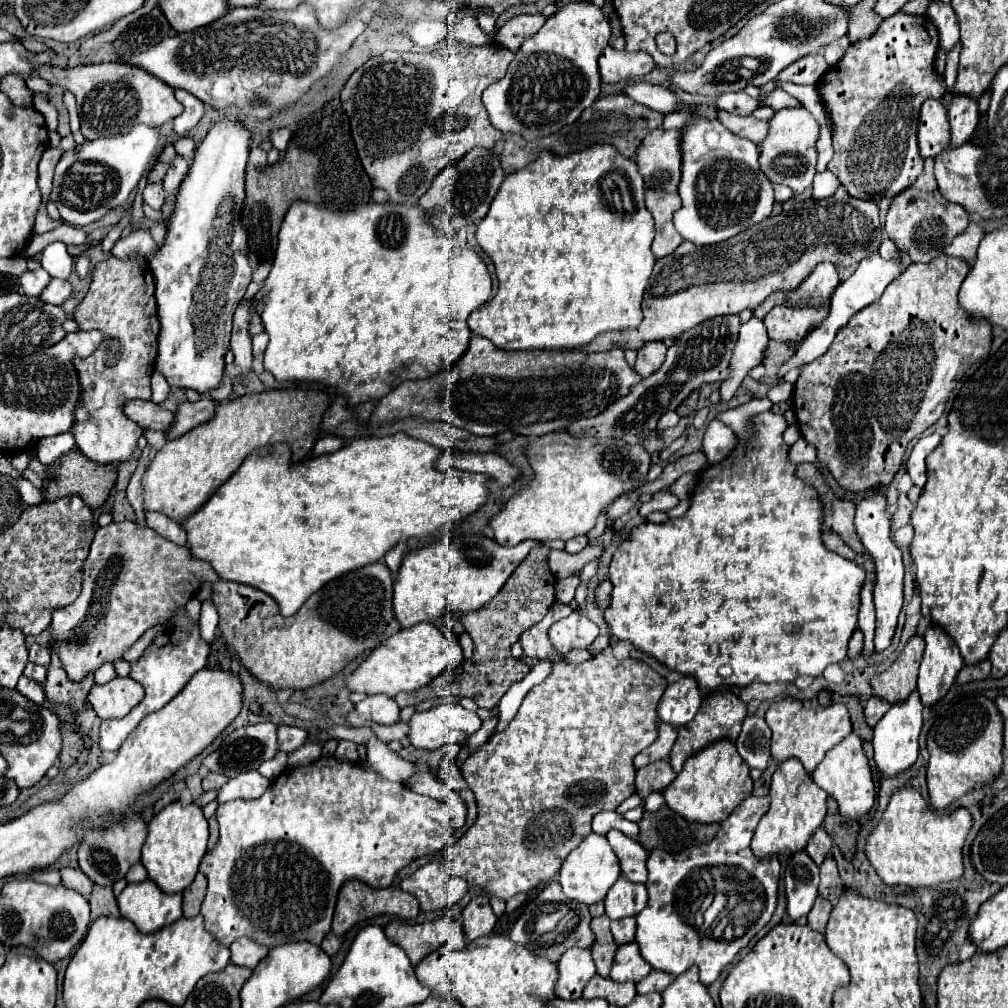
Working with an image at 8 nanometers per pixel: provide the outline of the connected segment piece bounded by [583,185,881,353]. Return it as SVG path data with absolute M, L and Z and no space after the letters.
M839 185L833 197L823 201L799 201L785 207L781 215L771 215L765 221L751 225L741 231L737 237L729 241L721 241L717 245L693 245L691 241L683 241L669 257L657 259L649 285L643 297L643 321L637 329L621 329L617 333L603 333L595 337L583 351L607 351L607 349L639 349L647 341L663 341L665 337L679 337L683 331L699 325L705 319L717 315L733 315L741 313L745 307L759 307L771 293L775 291L791 291L813 271L813 267L821 261L831 261L833 265L849 267L859 263L861 257L877 253L881 243L881 223L879 223L879 205L875 201L861 201L849 197L847 189Z

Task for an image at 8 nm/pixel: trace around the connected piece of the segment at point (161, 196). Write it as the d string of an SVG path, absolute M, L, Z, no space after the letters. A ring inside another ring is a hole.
M147 183L147 187L143 189L143 199L153 207L153 209L161 209L165 203L165 193L163 193L163 185L161 183Z

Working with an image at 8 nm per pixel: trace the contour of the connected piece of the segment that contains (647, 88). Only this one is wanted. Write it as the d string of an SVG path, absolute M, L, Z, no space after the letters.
M631 83L623 89L623 93L627 97L631 97L633 101L647 105L653 111L659 111L663 115L675 113L677 109L677 97L671 89L663 87L663 85L651 85L651 83Z

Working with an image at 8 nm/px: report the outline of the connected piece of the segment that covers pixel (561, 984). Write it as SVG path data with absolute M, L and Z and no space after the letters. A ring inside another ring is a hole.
M575 947L561 955L557 961L559 979L555 985L555 995L561 999L579 999L587 981L595 975L595 963L591 951Z

